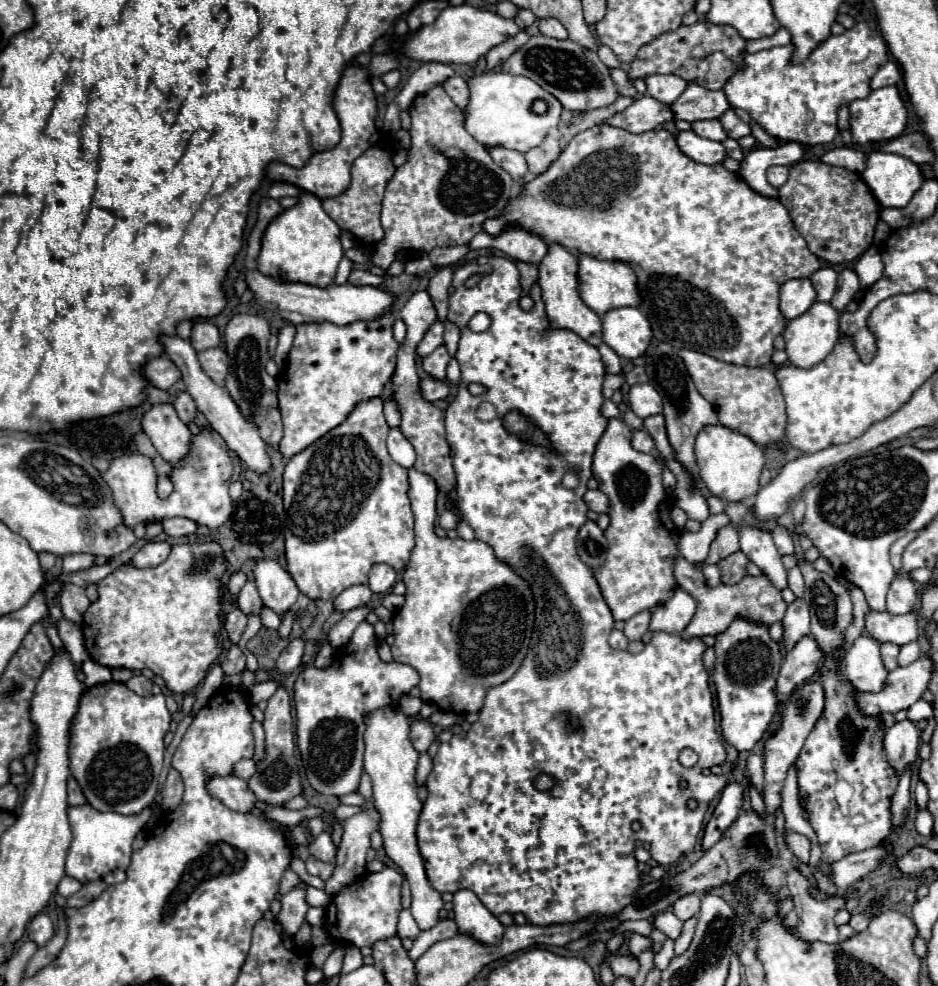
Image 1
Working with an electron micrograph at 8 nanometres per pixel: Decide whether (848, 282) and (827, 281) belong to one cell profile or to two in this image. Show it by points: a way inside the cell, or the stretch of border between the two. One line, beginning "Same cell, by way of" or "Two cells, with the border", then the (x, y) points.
Two cells, with the border (830, 302), (837, 289), (839, 270)

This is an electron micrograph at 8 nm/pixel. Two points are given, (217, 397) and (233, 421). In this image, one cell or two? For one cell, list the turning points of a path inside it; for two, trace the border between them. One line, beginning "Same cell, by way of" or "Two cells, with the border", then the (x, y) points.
Same cell, by way of (221, 409)

